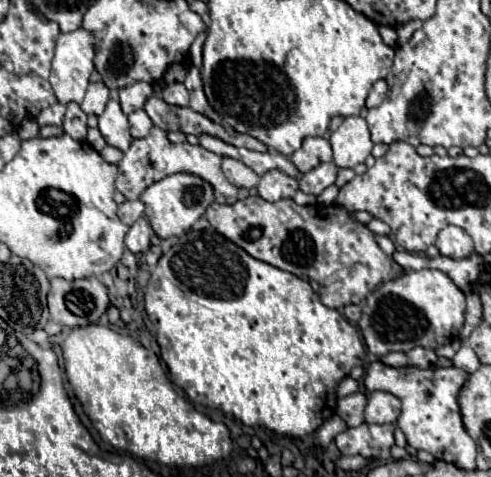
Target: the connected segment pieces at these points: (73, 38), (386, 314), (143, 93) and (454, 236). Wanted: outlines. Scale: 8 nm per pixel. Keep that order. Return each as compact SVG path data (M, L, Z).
M78 28L74 32L60 34L56 40L56 54L52 58L52 74L50 84L60 104L82 104L84 92L90 84L90 74L94 72L94 36L92 32Z
M420 270L406 272L390 282L380 284L362 308L362 318L358 322L360 332L368 350L376 356L388 352L408 352L416 346L436 348L450 344L458 338L464 324L466 296L464 292L440 270Z
M136 82L132 86L126 86L126 88L120 88L118 90L118 100L122 104L122 112L124 114L132 114L134 110L142 108L144 102L154 94L152 90L152 84L146 84L146 82Z
M446 226L436 240L436 248L448 258L466 258L474 252L472 238L458 226Z

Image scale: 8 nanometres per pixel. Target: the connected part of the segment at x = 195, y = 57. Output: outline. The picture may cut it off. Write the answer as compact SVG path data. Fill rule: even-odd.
M200 34L196 40L194 40L194 44L192 44L192 48L190 48L190 56L192 56L192 62L194 62L194 66L202 66L202 44L204 44L204 36Z

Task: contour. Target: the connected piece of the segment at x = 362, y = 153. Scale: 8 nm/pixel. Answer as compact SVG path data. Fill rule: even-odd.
M348 116L336 132L330 136L330 146L334 150L334 164L338 168L354 168L364 162L372 152L372 140L366 120L360 116Z

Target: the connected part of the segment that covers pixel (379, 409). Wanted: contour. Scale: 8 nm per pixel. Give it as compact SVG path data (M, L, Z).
M372 392L366 404L366 422L368 424L392 424L398 420L400 400L388 392Z

